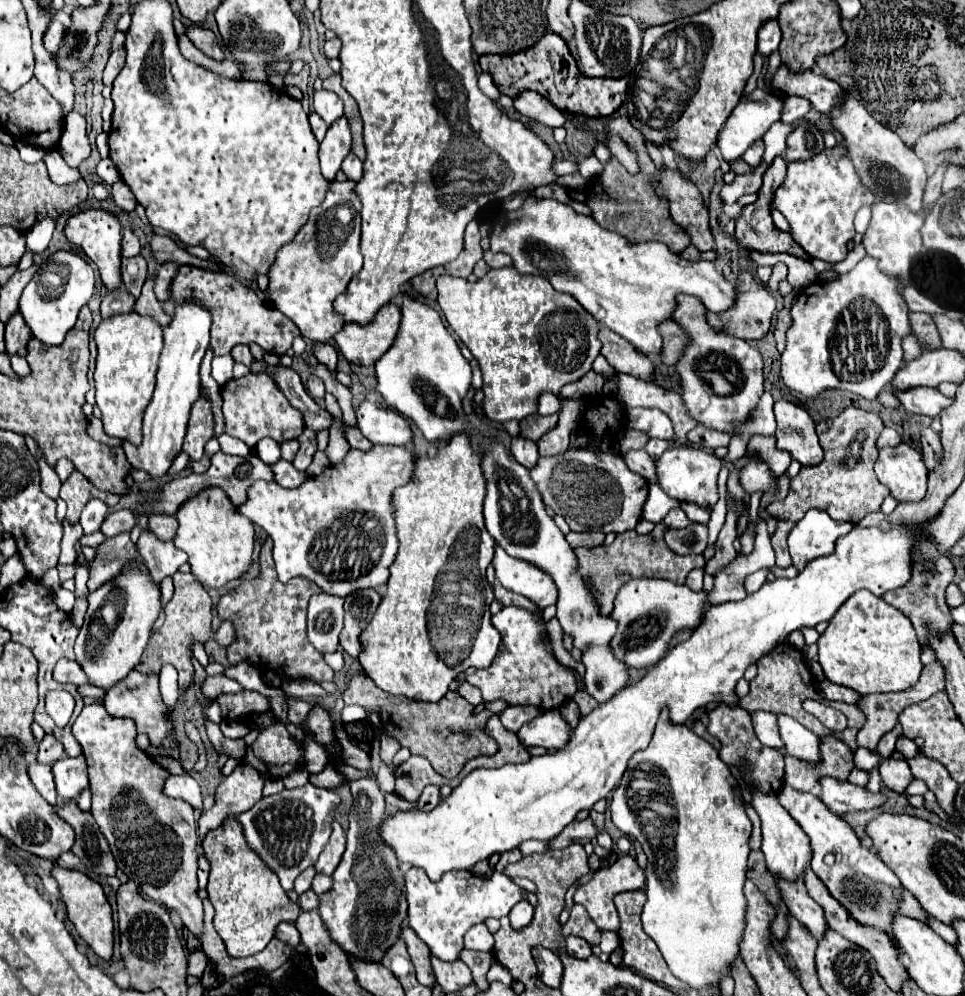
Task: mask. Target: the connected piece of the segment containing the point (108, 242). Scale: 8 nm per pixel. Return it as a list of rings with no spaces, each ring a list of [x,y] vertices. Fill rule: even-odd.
[[[96,208],[78,212],[78,214],[68,218],[64,234],[66,234],[66,238],[72,244],[80,246],[86,252],[86,256],[98,266],[100,278],[102,278],[102,282],[104,282],[108,292],[114,292],[114,290],[118,290],[122,286],[122,278],[120,278],[122,276],[120,274],[120,260],[122,260],[120,240],[122,240],[122,230],[120,230],[118,220],[112,214],[108,214],[106,210],[96,210]]]

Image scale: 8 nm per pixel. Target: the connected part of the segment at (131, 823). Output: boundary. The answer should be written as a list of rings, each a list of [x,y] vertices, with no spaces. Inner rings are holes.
[[[102,704],[84,706],[72,734],[80,742],[88,762],[92,816],[106,836],[114,860],[132,880],[136,874],[138,888],[154,902],[172,908],[182,918],[182,924],[202,940],[204,910],[196,896],[196,820],[194,808],[182,800],[172,800],[162,794],[162,784],[168,772],[154,764],[134,744],[136,728],[130,718],[114,718]]]

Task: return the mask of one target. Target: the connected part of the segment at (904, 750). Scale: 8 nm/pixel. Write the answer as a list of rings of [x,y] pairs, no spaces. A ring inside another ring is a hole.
[[[900,738],[898,742],[896,742],[896,750],[906,758],[906,760],[910,760],[910,758],[914,758],[914,756],[918,756],[920,754],[920,748],[914,744],[914,740],[910,740],[910,738]]]

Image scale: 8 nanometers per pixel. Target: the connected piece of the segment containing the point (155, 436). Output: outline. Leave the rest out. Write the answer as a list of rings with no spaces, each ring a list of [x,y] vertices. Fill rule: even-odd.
[[[182,304],[176,308],[170,326],[164,330],[164,350],[160,356],[158,382],[152,400],[144,414],[144,440],[140,446],[124,442],[124,452],[132,468],[148,472],[152,478],[162,478],[168,474],[174,458],[182,450],[186,436],[186,426],[190,418],[192,404],[200,398],[200,362],[206,354],[210,342],[210,314],[198,304]]]

